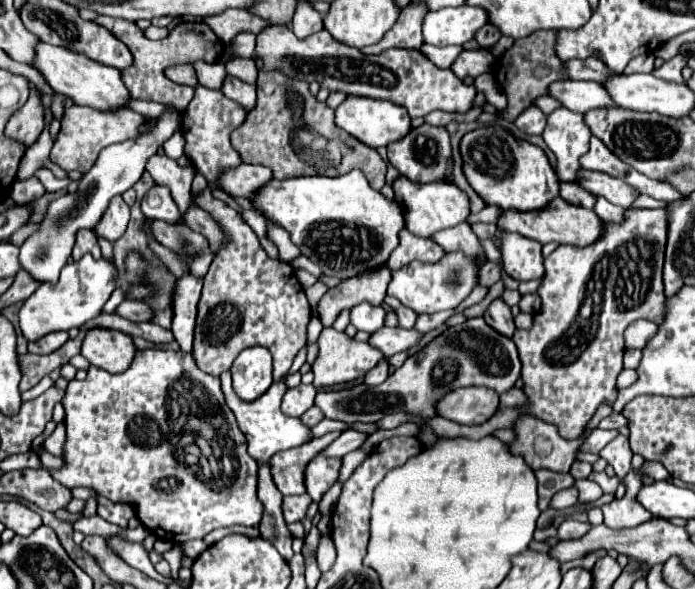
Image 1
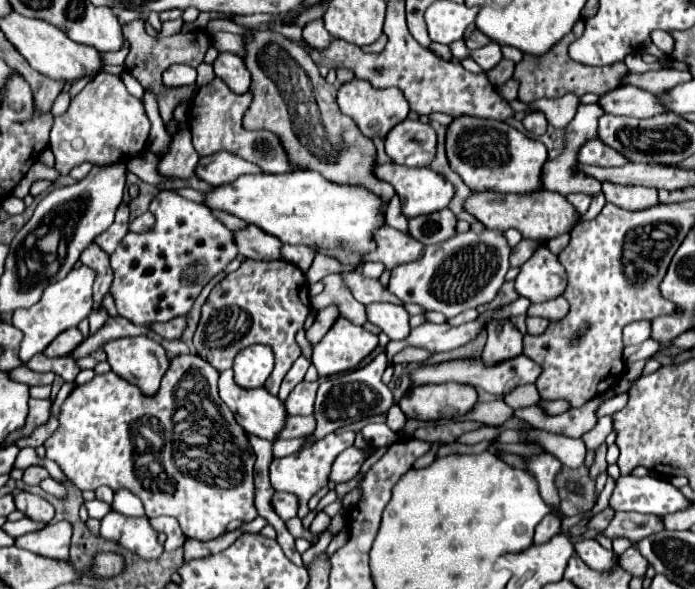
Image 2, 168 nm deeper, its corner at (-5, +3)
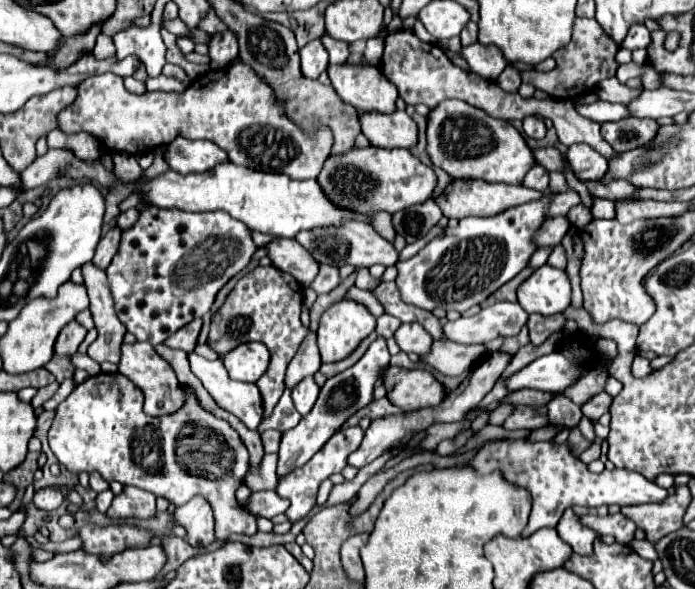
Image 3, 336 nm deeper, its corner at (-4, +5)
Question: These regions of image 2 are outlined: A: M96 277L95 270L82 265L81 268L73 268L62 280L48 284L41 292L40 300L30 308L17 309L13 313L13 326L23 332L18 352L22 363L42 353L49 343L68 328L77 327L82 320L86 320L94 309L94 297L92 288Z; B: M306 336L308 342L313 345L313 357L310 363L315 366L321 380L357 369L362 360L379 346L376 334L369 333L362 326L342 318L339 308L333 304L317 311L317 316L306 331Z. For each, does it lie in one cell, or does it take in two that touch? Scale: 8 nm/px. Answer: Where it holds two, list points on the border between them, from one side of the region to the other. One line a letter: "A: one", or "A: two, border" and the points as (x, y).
A: one
B: two, border (339, 314), (327, 331), (313, 347)

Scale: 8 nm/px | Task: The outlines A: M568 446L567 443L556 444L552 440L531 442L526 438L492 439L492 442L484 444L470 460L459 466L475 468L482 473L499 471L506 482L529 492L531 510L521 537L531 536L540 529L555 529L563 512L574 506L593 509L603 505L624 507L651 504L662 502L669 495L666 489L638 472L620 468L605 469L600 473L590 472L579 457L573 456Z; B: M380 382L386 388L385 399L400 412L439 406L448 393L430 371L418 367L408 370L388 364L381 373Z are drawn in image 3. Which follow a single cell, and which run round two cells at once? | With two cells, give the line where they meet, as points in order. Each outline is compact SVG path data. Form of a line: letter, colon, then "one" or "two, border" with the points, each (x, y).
A: one
B: one

